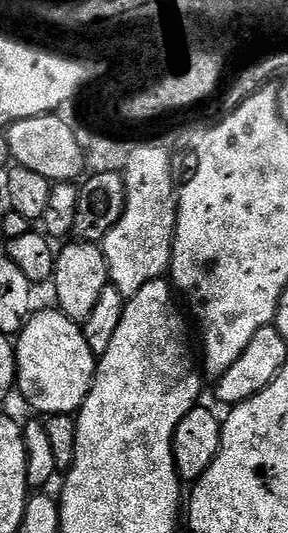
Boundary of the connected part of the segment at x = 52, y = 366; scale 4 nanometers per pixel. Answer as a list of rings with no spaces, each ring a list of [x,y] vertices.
[[[60,310],[35,311],[16,337],[17,395],[47,417],[77,413],[94,384],[96,358],[81,327]]]

